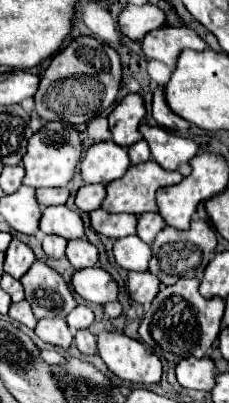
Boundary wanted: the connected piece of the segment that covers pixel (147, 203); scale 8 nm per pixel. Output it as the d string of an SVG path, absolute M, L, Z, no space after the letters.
M151 159L139 165L131 165L121 179L111 181L107 185L107 197L101 207L109 213L133 215L157 211L155 191L167 185L175 185L181 179L181 173L161 169Z

